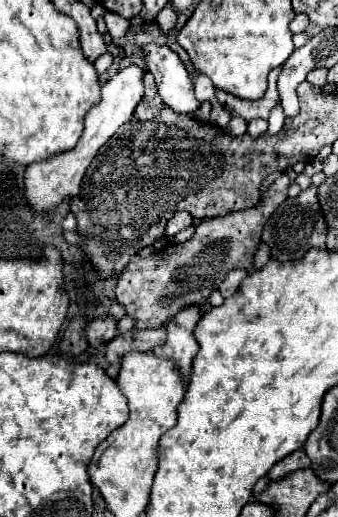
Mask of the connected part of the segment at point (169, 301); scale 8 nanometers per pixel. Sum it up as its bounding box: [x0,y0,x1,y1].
[115,174,293,330]

